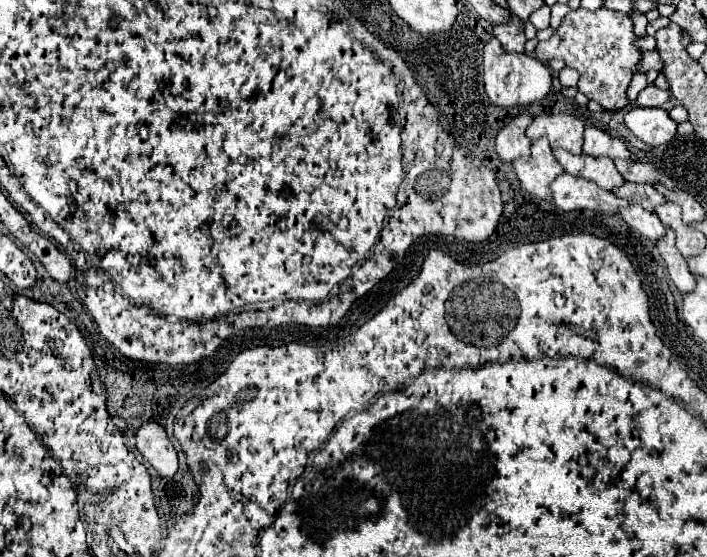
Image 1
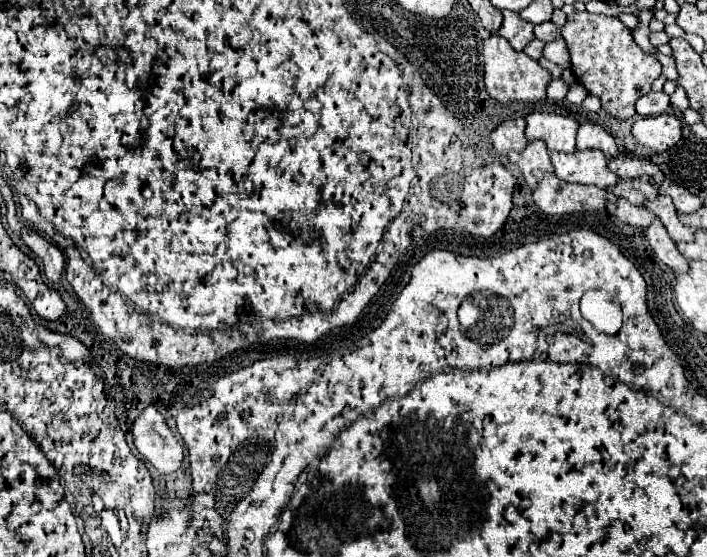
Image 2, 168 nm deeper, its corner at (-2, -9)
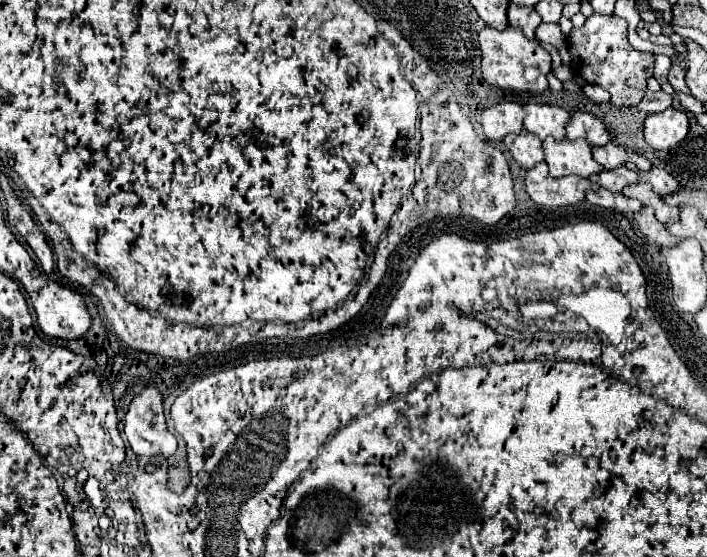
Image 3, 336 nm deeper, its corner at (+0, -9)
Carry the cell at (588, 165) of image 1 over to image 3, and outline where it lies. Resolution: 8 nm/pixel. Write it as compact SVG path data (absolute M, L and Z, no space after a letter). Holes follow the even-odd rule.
M552 137L544 139L544 155L552 177L590 177L600 173L604 167L592 159L592 147L584 139L562 139L556 141Z

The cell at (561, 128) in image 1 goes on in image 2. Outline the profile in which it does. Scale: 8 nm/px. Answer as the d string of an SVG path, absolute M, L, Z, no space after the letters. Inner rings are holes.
M530 113L526 121L528 121L526 137L530 141L542 139L548 145L548 149L564 153L574 151L576 131L578 131L576 119L556 113Z

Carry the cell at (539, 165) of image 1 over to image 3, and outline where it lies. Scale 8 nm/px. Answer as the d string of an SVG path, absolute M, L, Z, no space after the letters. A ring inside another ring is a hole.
M520 133L510 143L508 149L522 169L532 169L536 163L544 161L542 141L532 133Z

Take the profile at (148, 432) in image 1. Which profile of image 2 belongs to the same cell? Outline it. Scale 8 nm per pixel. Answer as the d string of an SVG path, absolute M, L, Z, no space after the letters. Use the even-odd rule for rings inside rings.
M148 405L132 423L134 445L140 455L144 455L162 475L174 473L184 457L184 449L178 437L166 425L166 419L156 409Z

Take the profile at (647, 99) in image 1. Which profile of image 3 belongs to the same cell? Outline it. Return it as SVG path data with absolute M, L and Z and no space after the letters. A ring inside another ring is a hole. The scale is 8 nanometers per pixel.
M646 91L646 95L642 97L642 101L638 103L638 109L640 111L646 111L646 113L660 113L664 109L668 109L672 105L672 97L664 91Z

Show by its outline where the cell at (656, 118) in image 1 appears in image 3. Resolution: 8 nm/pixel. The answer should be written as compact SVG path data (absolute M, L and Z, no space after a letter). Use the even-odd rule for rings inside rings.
M666 109L644 119L644 139L654 149L670 149L688 133L688 115L680 109Z

